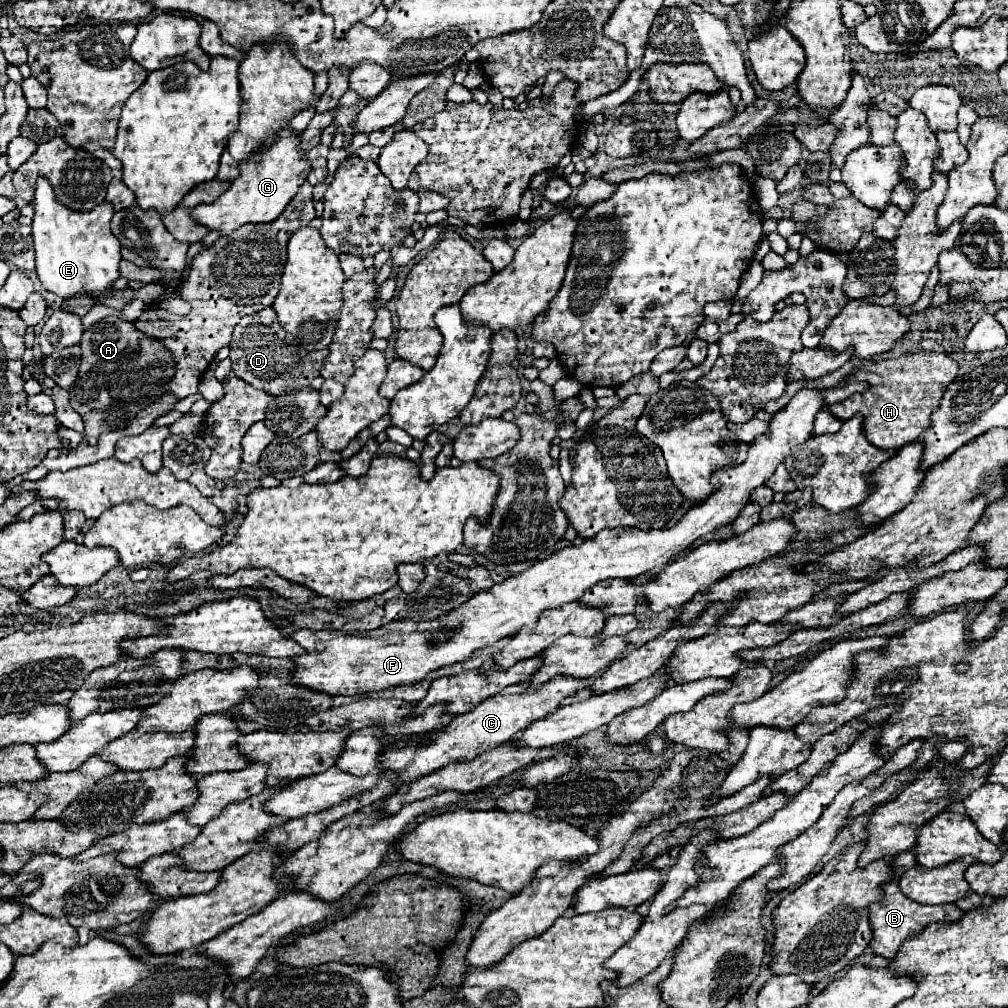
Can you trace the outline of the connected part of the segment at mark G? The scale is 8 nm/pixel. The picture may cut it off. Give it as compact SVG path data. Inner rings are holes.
M289 124L275 134L275 142L267 150L253 152L253 156L241 162L241 166L245 168L223 196L219 196L213 204L201 204L191 212L191 216L199 224L211 230L219 230L223 236L231 234L247 222L273 222L293 200L299 186L307 180L311 172L311 162L307 154L299 152L299 132L293 132Z

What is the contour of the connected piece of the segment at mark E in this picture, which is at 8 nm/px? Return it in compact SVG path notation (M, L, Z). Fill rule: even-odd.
M37 180L35 192L35 218L32 221L33 248L37 262L37 278L45 290L61 298L75 296L105 296L119 278L121 246L113 236L109 224L113 206L103 202L91 212L73 212L55 200L55 192L47 180Z

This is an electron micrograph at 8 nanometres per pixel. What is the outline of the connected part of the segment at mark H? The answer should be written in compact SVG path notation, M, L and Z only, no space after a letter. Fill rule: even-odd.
M943 352L905 354L895 360L863 362L855 370L855 378L867 382L869 388L863 394L849 396L841 404L833 404L829 412L839 420L847 420L857 412L863 414L863 432L867 440L881 450L899 450L929 428L931 412L937 408L945 388L955 380L957 372L957 362Z

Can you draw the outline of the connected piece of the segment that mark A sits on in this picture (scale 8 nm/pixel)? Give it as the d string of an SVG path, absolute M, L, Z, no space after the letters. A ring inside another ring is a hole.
M107 316L101 322L93 324L89 330L85 330L79 346L83 350L81 368L75 384L69 388L69 400L73 410L79 412L85 422L85 438L89 444L95 444L101 432L125 428L135 418L137 412L141 412L145 406L149 406L163 394L163 390L167 388L167 382L175 374L175 360L163 348L163 344L159 340L147 338L143 332L135 330L133 324L117 316Z

